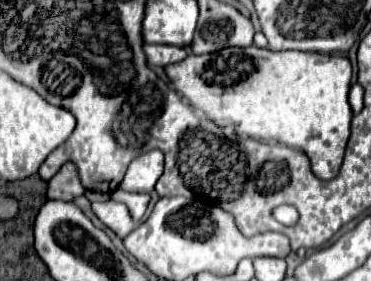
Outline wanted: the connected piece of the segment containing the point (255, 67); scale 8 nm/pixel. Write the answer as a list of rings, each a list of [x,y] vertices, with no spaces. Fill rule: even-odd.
[[[250,45],[246,49],[226,47],[218,53],[208,55],[188,55],[180,63],[164,67],[174,89],[190,101],[194,109],[202,109],[216,125],[236,127],[240,133],[254,137],[258,141],[274,141],[300,149],[310,157],[312,171],[320,179],[332,179],[338,175],[342,165],[344,149],[350,137],[352,111],[348,105],[352,67],[346,57],[324,55],[324,53],[304,53],[304,51],[270,51]]]

